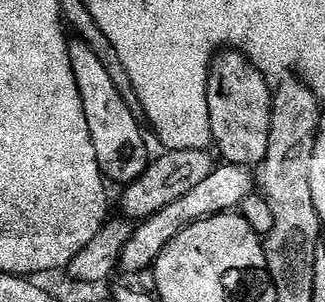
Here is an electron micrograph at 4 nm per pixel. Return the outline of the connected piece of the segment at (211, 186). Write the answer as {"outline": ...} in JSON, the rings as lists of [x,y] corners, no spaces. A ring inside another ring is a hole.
{"outline":[[[216,165],[215,169],[196,184],[181,200],[173,200],[166,208],[161,208],[153,216],[149,216],[144,222],[138,223],[132,229],[129,236],[129,244],[125,244],[125,252],[121,263],[122,269],[131,274],[143,274],[152,269],[155,261],[165,252],[165,248],[185,228],[197,224],[206,218],[212,218],[218,214],[229,214],[238,211],[242,207],[245,196],[249,196],[256,189],[257,182],[252,171],[246,166]]]}

